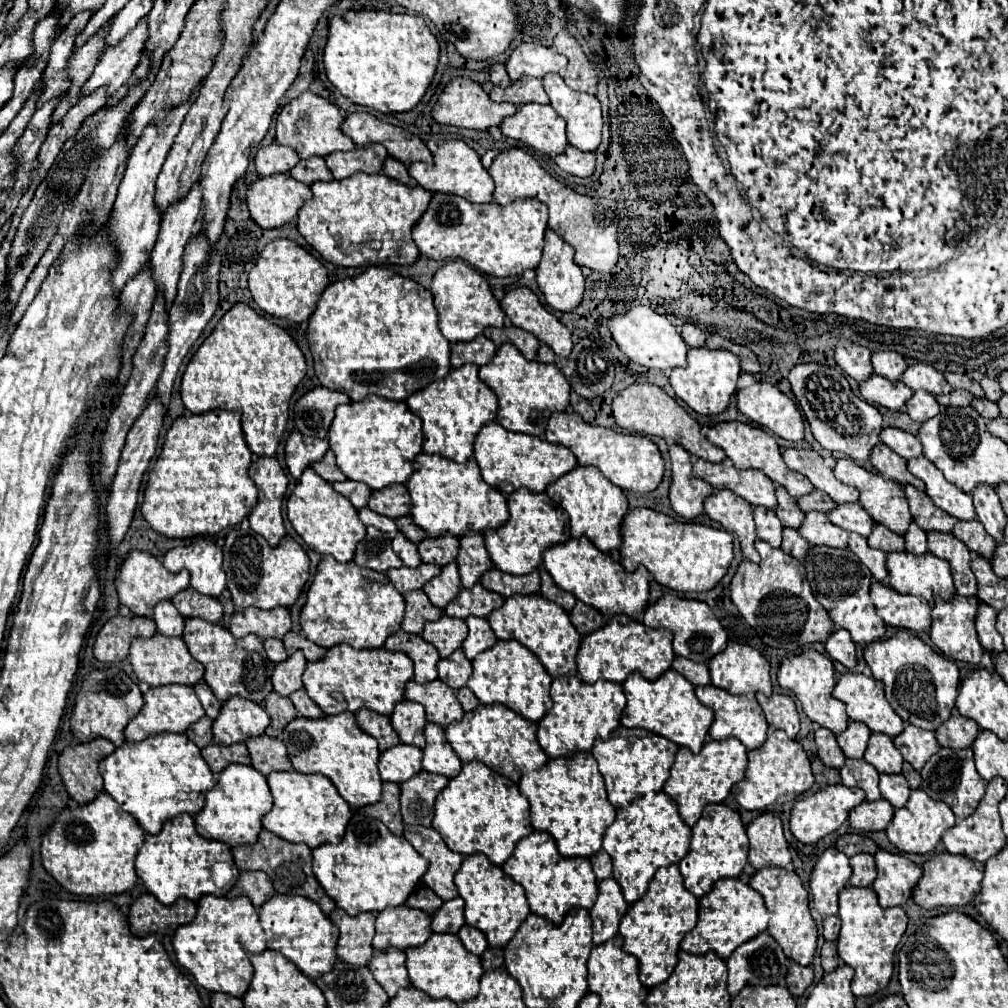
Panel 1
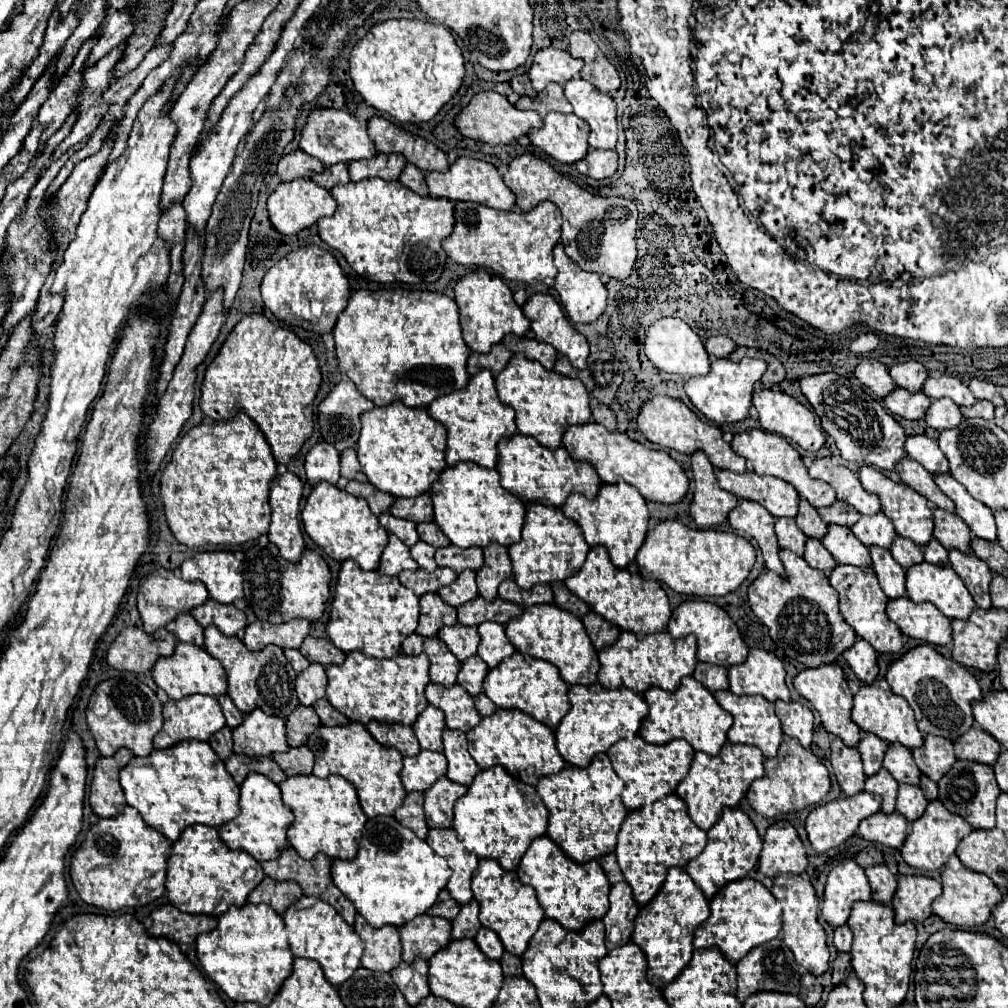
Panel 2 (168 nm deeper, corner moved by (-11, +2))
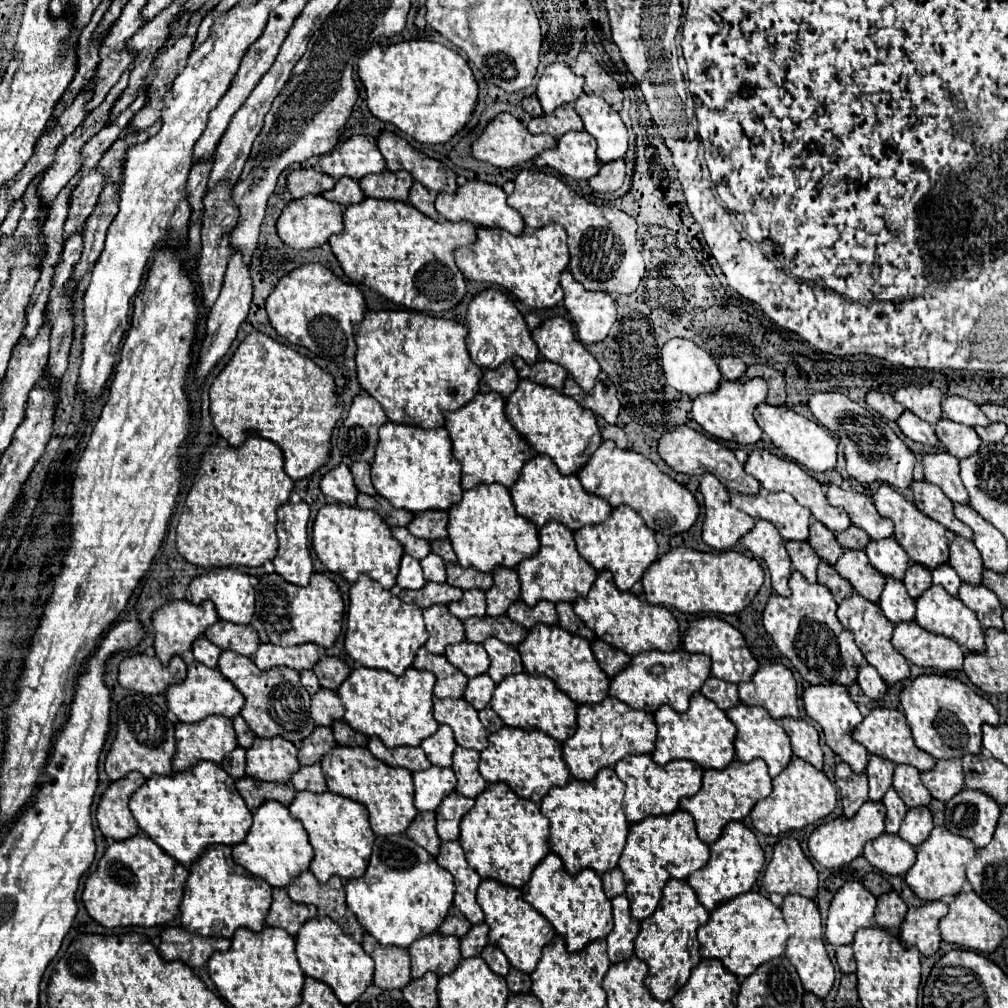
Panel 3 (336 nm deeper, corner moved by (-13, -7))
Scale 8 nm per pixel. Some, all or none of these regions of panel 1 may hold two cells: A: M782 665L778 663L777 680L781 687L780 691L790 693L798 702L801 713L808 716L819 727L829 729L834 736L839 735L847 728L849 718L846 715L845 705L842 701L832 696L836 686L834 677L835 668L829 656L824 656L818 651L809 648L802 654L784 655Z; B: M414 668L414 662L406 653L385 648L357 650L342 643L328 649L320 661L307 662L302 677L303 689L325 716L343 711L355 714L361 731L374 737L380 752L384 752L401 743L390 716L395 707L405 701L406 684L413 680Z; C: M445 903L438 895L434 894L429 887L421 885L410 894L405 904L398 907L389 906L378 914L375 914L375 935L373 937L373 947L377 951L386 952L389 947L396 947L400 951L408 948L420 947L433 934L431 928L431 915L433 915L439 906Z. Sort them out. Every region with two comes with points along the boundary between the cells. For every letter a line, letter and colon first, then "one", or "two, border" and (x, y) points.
A: one
B: two, border (354, 713), (361, 708), (366, 708), (389, 716)
C: two, border (404, 904), (421, 909), (430, 916)

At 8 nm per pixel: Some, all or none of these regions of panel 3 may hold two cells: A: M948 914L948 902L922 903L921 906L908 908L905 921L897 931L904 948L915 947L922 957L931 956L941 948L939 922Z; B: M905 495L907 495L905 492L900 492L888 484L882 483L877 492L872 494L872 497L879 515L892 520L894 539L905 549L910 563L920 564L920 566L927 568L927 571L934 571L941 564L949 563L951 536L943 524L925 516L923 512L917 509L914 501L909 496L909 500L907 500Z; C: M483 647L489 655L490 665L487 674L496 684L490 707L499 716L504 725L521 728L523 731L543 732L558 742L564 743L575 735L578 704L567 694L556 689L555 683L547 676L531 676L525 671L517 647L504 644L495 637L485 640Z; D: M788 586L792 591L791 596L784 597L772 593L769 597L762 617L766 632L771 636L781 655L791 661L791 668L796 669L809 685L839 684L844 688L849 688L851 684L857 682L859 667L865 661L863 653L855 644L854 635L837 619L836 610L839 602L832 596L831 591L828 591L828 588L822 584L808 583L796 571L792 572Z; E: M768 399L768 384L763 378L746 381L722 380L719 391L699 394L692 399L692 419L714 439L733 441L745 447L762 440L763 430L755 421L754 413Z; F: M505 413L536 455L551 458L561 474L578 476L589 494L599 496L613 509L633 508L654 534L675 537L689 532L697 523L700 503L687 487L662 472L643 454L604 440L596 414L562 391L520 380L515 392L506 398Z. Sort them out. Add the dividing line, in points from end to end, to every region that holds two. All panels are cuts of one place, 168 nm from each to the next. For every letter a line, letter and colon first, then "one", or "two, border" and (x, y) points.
A: one
B: one
C: two, border (525, 672), (511, 674), (496, 684)
D: one
E: one
F: two, border (604, 441), (588, 458), (575, 474)

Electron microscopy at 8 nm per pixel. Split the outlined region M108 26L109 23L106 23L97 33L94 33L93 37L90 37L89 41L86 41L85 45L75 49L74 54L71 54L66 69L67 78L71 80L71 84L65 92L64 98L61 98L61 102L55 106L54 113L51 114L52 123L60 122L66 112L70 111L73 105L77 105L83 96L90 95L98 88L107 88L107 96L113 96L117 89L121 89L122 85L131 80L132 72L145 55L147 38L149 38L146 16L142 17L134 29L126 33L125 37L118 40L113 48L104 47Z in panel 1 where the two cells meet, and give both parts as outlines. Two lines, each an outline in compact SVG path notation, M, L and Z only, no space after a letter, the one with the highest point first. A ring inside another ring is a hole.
M144 16L113 48L105 47L105 53L99 57L90 79L82 86L83 96L90 95L98 88L107 88L107 96L113 96L117 89L129 82L132 72L145 55L147 38L149 29Z
M109 23L100 28L85 45L74 50L71 54L69 65L66 69L67 78L71 80L70 87L65 92L64 98L61 98L58 106L55 106L54 113L51 114L52 123L60 122L66 115L66 112L72 109L73 105L77 105L82 99L82 86L85 81L90 79L95 66L99 61L99 57L105 53L105 37L107 37Z

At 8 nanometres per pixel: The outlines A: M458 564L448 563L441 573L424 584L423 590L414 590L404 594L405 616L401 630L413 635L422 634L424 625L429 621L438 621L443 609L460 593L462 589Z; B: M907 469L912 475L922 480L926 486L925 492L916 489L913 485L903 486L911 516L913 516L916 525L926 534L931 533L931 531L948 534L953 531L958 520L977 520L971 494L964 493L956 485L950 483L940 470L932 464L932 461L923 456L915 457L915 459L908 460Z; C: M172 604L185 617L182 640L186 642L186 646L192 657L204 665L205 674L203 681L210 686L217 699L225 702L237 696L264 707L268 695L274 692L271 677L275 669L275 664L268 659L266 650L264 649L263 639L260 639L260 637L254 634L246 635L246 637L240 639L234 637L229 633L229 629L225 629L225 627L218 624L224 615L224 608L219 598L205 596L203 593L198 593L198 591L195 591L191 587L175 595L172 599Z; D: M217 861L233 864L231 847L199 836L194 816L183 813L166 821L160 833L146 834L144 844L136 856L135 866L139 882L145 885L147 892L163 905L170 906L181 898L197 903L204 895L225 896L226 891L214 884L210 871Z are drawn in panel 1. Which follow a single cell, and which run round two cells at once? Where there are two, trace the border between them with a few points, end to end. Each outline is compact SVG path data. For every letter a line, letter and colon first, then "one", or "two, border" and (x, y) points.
A: two, border (423, 590), (427, 598), (435, 606), (442, 609)
B: two, border (926, 492), (927, 496), (934, 503), (957, 520)
C: two, border (185, 618), (198, 617), (207, 622), (217, 624)
D: one

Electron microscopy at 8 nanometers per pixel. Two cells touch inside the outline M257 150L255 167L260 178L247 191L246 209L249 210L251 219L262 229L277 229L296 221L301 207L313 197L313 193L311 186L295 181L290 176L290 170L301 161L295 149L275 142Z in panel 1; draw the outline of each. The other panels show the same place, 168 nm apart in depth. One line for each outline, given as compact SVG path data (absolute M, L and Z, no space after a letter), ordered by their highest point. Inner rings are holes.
M277 142L257 150L255 167L260 177L274 175L274 173L290 173L290 170L301 161L295 149Z
M274 173L260 177L247 191L247 210L262 229L277 229L297 220L301 207L313 197L311 186L295 181L290 173Z

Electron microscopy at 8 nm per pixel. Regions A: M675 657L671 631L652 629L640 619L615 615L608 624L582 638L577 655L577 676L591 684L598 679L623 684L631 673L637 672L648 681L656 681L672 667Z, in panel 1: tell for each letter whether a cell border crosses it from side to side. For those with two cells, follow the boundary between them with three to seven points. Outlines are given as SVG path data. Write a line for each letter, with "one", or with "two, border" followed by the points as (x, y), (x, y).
A: one

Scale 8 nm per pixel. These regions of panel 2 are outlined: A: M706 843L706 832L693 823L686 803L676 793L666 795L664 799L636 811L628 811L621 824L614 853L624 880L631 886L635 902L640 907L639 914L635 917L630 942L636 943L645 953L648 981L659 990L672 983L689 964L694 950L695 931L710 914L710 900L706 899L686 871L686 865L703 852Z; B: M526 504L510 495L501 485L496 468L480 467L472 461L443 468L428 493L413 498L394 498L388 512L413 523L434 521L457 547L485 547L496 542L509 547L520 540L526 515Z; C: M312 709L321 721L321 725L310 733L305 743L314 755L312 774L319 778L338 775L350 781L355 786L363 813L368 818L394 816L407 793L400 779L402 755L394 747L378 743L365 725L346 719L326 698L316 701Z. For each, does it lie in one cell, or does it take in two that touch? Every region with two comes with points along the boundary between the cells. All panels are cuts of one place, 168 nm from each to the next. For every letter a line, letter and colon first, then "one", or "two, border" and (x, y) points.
A: two, border (685, 868), (682, 866), (672, 866), (667, 871), (664, 881), (656, 893), (640, 907)
B: two, border (429, 492), (428, 495), (432, 503), (434, 520)
C: two, border (350, 721), (333, 726), (321, 724)

